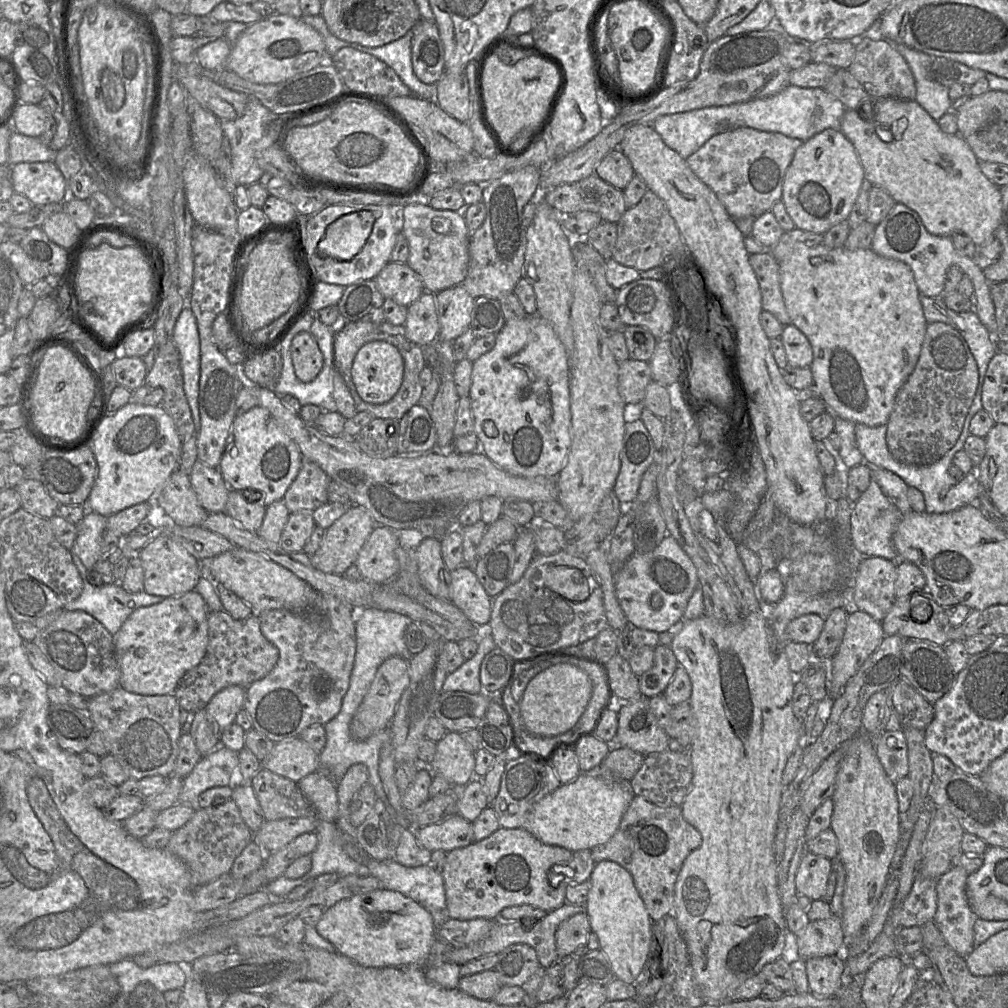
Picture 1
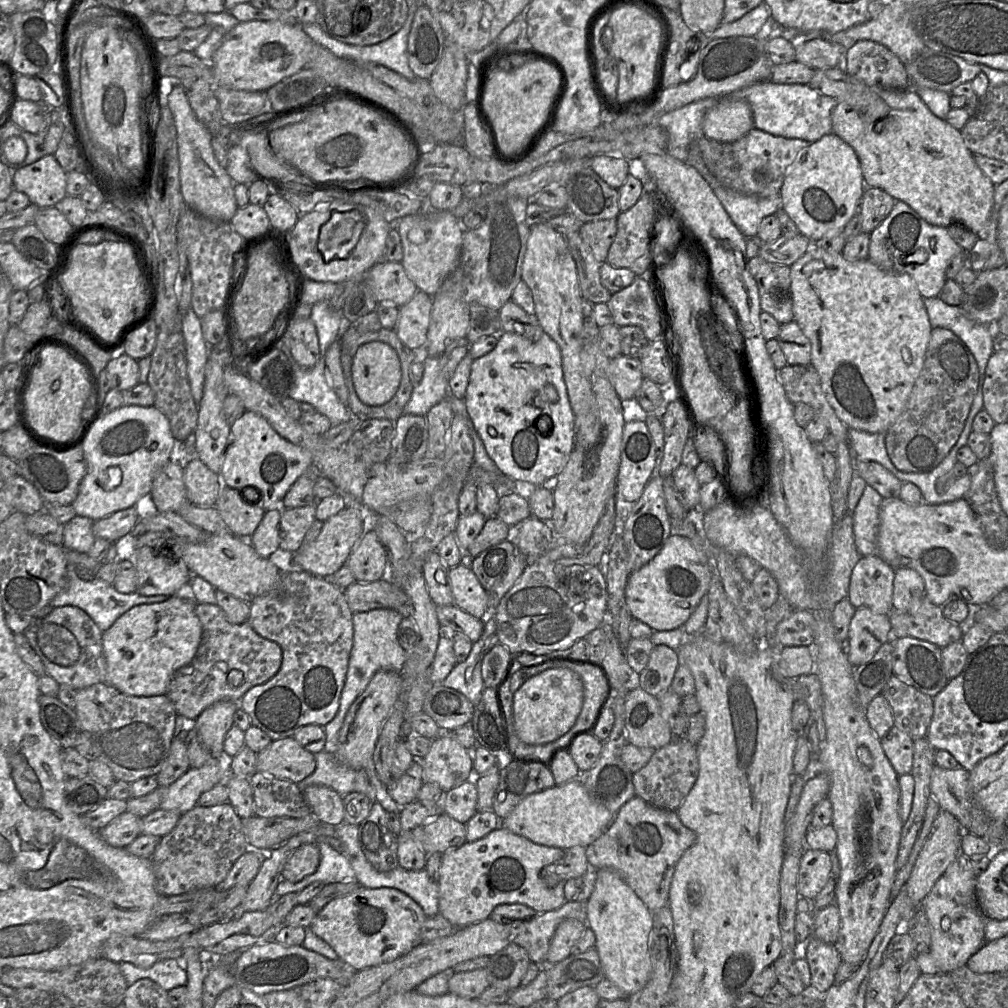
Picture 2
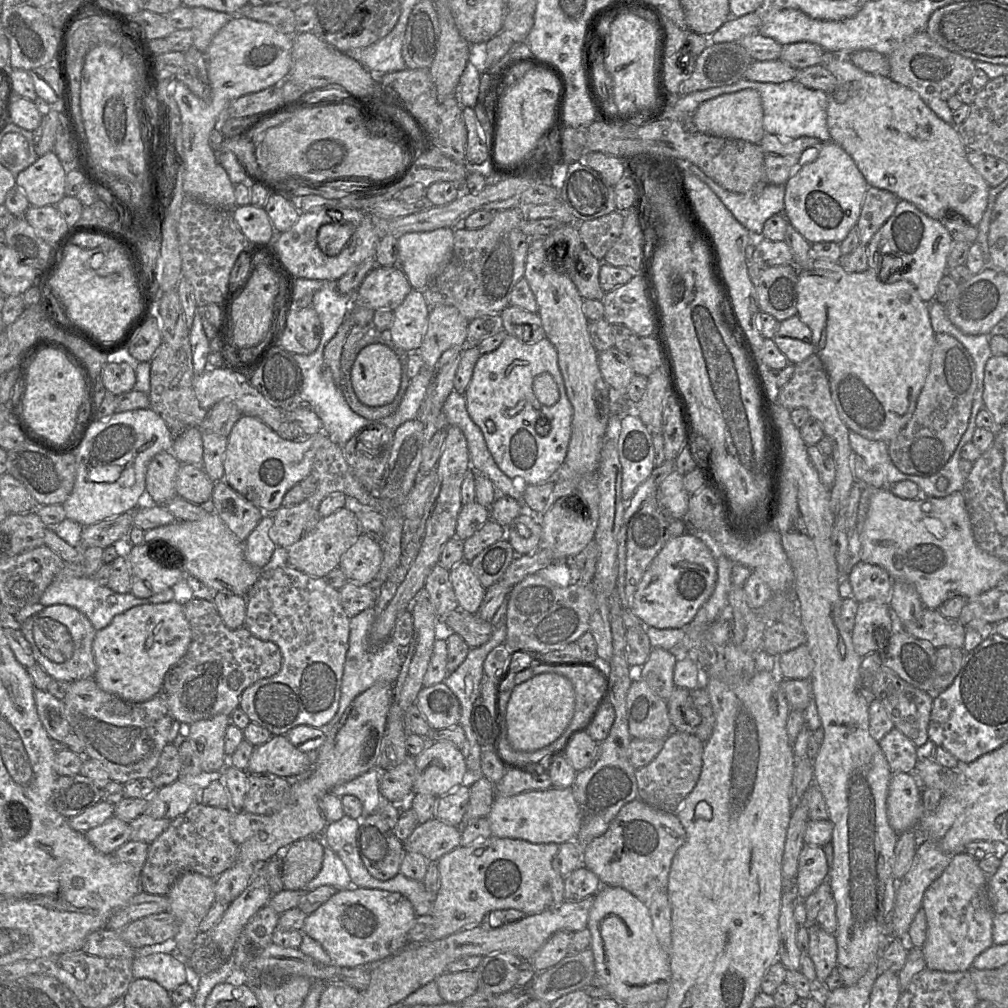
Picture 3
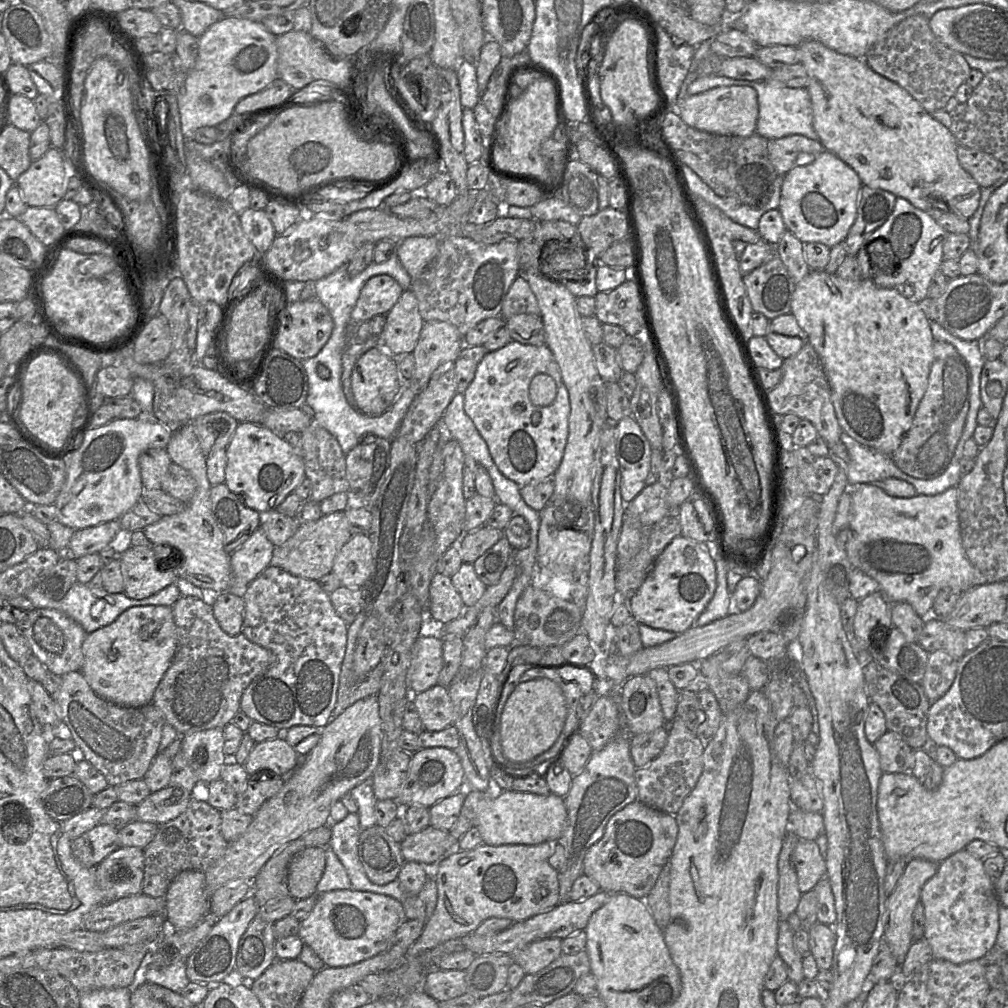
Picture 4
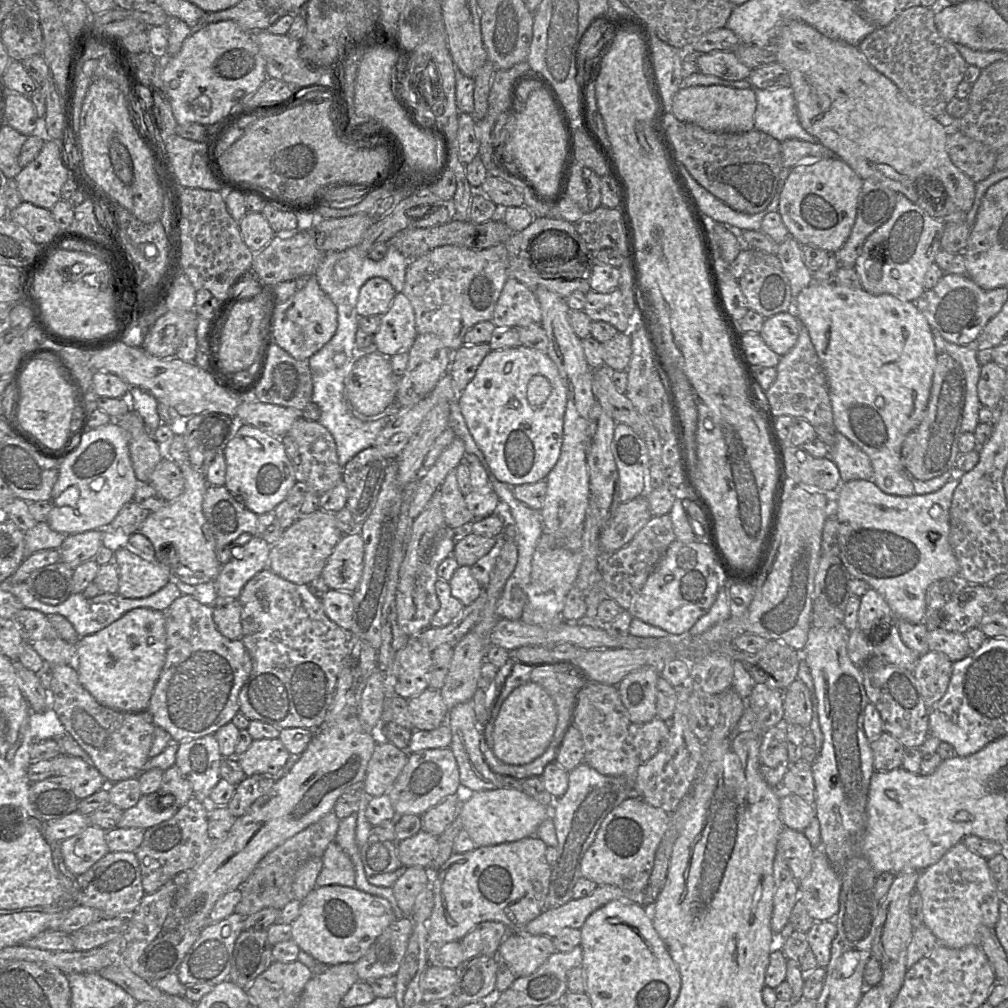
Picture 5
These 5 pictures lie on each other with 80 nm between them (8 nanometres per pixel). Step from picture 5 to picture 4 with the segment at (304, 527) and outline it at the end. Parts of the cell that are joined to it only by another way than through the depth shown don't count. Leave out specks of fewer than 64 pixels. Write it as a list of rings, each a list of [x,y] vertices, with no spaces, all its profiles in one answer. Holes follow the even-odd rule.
[[[344,511],[322,515],[315,521],[301,522],[296,532],[289,539],[274,547],[270,565],[278,566],[298,577],[318,580],[332,571],[337,553],[352,535]]]

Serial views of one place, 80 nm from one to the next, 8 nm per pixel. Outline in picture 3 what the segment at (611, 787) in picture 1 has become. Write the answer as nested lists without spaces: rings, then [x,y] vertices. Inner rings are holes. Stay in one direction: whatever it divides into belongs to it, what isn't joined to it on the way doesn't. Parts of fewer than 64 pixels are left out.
[[[572,787],[528,791],[511,797],[496,798],[487,815],[493,836],[521,839],[533,844],[563,844],[573,841],[581,827],[581,812]]]

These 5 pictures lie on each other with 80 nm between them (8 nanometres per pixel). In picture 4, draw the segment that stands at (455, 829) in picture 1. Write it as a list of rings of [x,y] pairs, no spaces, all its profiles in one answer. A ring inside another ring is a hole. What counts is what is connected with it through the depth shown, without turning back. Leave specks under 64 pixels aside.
[[[428,826],[420,832],[407,836],[400,844],[405,861],[419,862],[432,868],[448,852],[455,849],[457,842],[449,831]]]

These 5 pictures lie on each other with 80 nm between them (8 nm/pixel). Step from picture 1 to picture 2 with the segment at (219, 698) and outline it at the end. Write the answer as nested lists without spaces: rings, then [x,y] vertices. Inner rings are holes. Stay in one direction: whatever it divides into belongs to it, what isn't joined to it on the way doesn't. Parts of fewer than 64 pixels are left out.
[[[223,700],[206,708],[191,725],[194,726],[212,757],[223,757],[226,733],[234,725],[234,715],[239,703]]]

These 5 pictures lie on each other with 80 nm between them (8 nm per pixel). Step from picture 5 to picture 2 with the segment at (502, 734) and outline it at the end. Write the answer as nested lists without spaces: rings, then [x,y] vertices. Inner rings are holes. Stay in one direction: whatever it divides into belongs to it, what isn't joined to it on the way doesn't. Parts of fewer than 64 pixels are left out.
[[[551,668],[534,675],[513,694],[514,728],[518,738],[534,747],[544,747],[574,726],[583,706],[580,676],[568,668]]]

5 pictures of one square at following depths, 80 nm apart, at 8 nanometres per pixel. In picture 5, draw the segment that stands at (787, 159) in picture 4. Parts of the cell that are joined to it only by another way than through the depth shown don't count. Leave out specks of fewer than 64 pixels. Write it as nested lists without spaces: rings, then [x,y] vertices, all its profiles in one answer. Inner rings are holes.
[[[788,139],[781,142],[783,167],[793,168],[796,165],[813,164],[822,158],[837,157],[835,153],[821,144],[800,139]]]

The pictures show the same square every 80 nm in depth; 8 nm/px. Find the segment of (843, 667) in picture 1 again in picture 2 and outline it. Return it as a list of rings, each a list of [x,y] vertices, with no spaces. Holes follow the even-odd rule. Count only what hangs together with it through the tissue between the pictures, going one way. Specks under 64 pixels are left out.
[[[867,607],[856,608],[847,637],[847,656],[850,664],[853,667],[863,664],[891,638],[889,615],[874,613]]]

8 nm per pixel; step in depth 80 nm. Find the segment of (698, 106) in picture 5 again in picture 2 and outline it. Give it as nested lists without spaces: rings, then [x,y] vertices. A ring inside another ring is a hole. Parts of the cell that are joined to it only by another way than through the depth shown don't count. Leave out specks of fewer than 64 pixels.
[[[744,100],[719,101],[708,109],[702,120],[704,136],[719,142],[734,142],[753,129],[750,104]]]

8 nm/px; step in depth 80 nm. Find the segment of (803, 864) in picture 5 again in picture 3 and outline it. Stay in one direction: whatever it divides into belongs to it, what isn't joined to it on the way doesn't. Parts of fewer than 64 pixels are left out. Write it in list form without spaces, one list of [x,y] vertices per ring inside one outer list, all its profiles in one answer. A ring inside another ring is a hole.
[[[804,845],[798,858],[796,891],[798,899],[804,900],[827,880],[829,868],[822,847]]]

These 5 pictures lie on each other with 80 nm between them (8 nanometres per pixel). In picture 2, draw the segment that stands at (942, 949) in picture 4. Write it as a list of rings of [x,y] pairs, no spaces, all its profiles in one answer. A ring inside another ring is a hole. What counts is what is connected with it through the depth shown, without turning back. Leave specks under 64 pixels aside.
[[[960,854],[944,871],[932,886],[921,902],[930,924],[930,947],[927,952],[916,953],[915,958],[921,974],[946,974],[954,969],[966,965],[968,959],[977,952],[985,943],[984,926],[986,918],[983,915],[976,896],[976,877],[970,863],[969,857]]]

